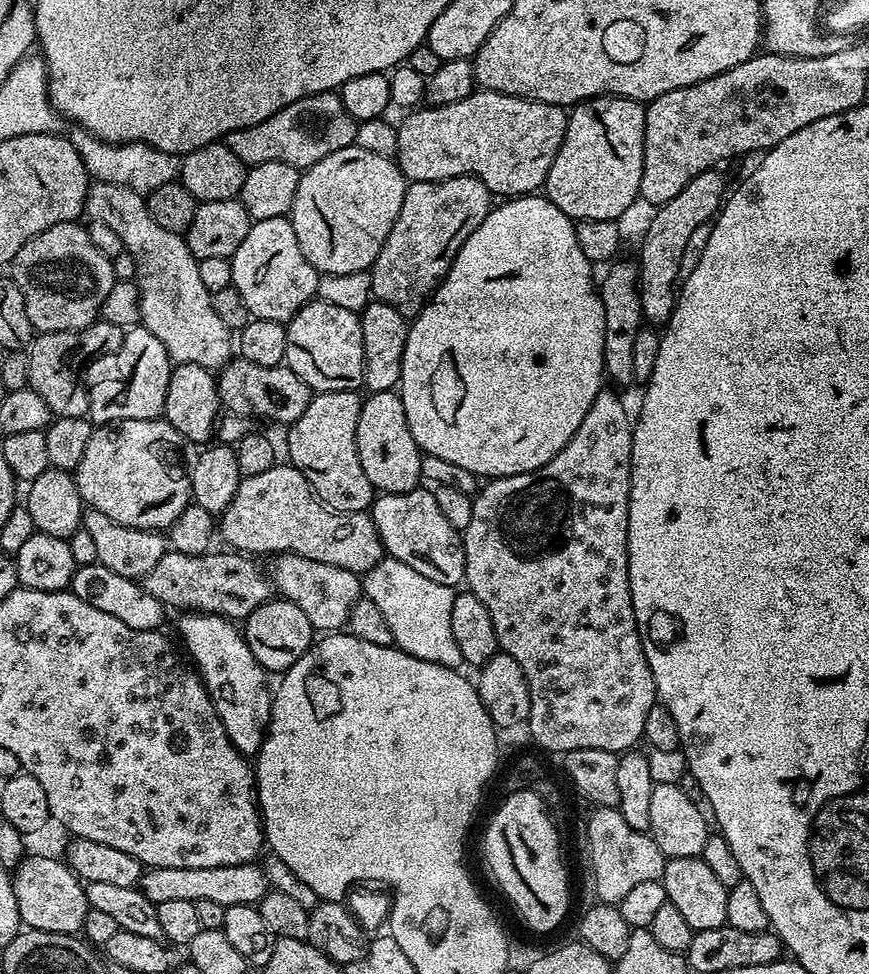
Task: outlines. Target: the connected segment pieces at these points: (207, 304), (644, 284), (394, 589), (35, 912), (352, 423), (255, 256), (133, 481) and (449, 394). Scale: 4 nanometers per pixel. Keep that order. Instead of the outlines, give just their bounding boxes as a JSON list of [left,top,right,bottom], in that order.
[[86,183,234,370],[638,170,726,326],[362,555,464,668],[11,855,88,934],[287,391,374,512],[230,216,321,320],[74,420,192,530],[398,194,606,478]]

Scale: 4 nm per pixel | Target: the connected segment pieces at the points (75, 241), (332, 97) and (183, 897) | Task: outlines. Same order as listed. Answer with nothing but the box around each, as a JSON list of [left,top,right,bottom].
[[10,220,117,333],[226,91,358,170],[138,862,270,909]]

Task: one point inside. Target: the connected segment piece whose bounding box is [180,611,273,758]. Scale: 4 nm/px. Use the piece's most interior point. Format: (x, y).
(234, 679)

